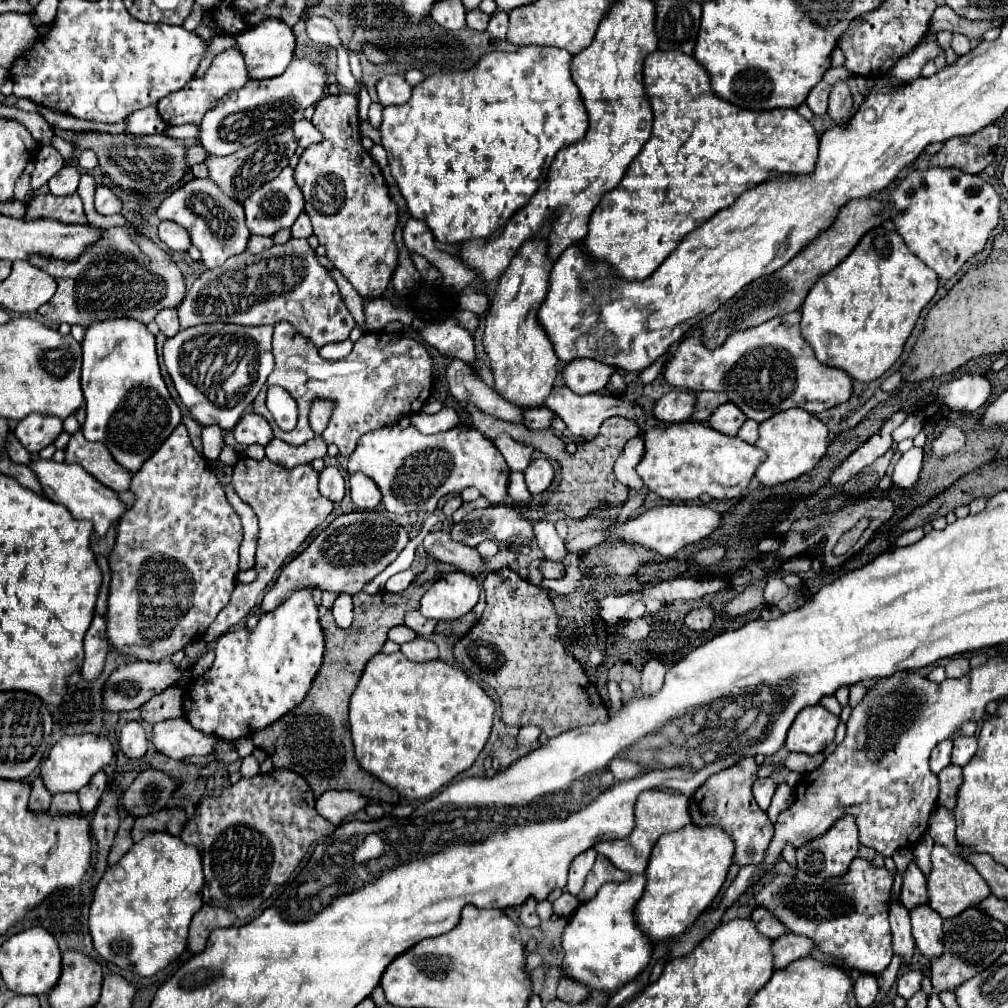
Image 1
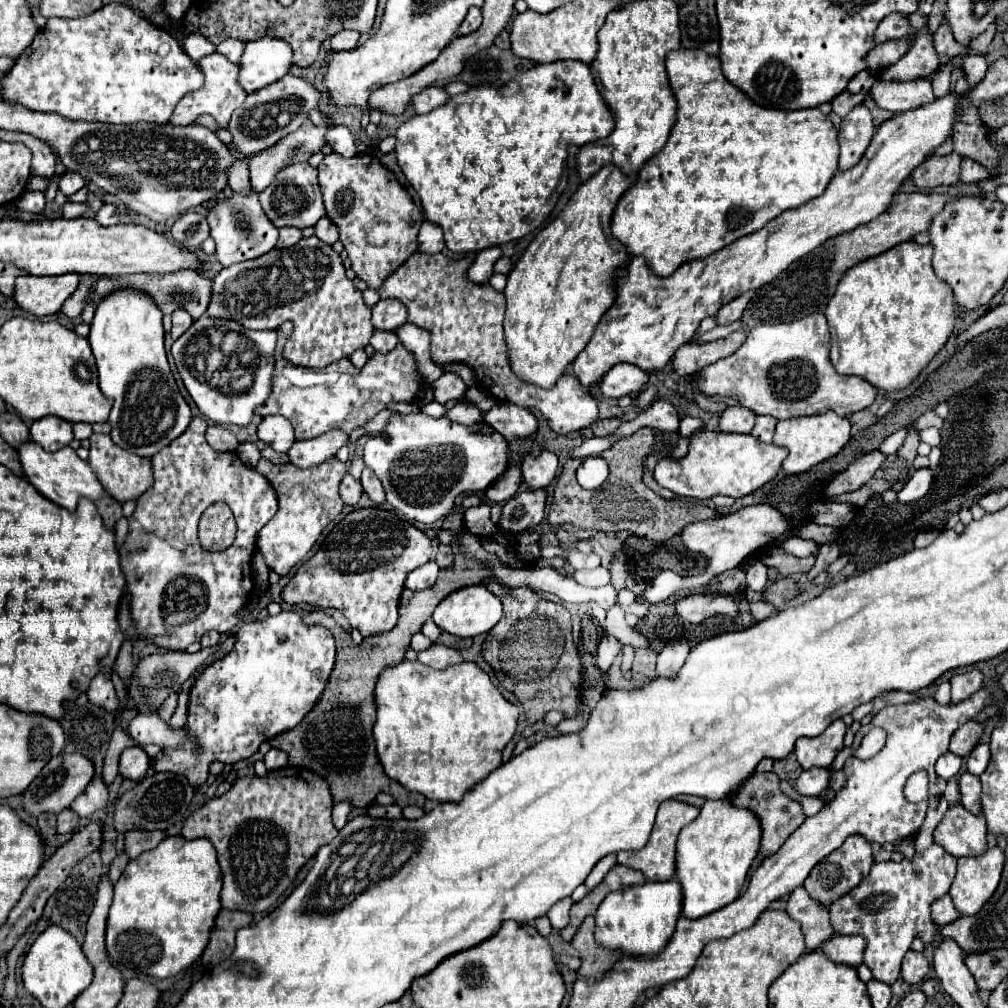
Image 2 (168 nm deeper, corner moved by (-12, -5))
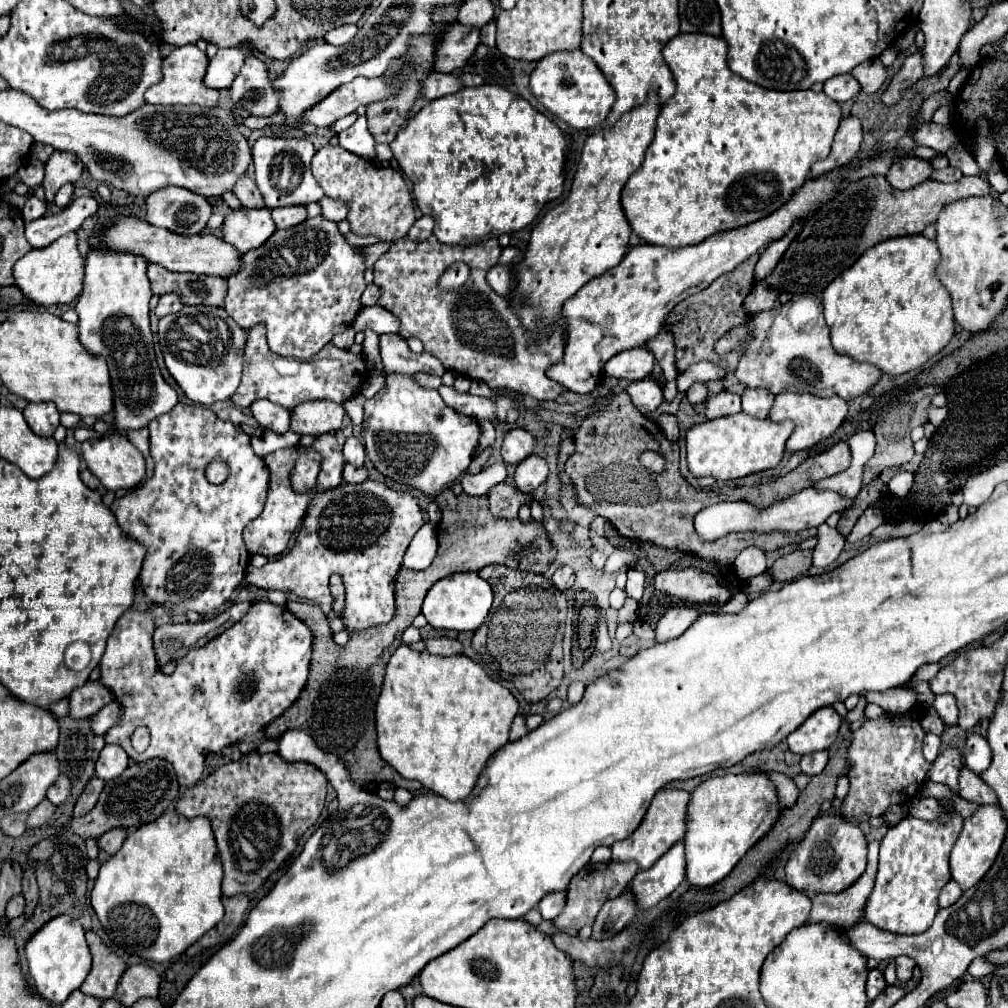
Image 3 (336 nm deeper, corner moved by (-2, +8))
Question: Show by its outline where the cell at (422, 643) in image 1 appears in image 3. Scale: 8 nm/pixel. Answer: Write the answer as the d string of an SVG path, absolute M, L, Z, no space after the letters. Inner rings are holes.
M436 637L436 639L422 639L426 645L426 651L432 655L456 655L462 653L462 645L456 639L448 637Z

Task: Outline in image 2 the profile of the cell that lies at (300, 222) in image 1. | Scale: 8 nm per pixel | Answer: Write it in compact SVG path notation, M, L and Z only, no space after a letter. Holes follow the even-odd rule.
M328 216L320 218L314 228L316 228L316 236L318 236L322 242L334 244L334 242L338 240L338 226L334 226L334 222L330 222Z

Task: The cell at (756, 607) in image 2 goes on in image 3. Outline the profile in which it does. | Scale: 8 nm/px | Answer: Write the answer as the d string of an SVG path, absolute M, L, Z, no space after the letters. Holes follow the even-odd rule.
M736 593L728 599L728 603L724 603L724 607L720 611L722 613L740 613L746 605L748 605L748 595L746 593Z

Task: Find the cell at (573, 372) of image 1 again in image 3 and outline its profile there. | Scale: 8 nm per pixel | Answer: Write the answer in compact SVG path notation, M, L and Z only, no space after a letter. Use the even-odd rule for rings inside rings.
M640 347L640 349L630 349L630 351L622 351L622 353L614 355L606 363L604 371L608 377L634 383L634 381L646 379L650 375L652 367L654 367L652 353L648 353L646 347Z

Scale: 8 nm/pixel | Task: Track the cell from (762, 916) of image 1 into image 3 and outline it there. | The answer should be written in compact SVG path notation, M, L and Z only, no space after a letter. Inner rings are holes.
M880 841L868 843L868 867L852 887L840 893L818 893L816 897L812 897L810 923L826 923L834 929L844 929L848 925L854 925L856 921L862 921L860 905L864 905L864 897L868 897L868 893L872 891L872 881L876 877L878 865L878 847Z

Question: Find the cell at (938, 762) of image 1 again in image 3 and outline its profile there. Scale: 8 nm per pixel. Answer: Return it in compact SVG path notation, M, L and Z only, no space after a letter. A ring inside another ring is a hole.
M926 733L926 739L924 739L924 757L926 757L926 761L934 761L936 757L938 757L938 753L940 753L940 737L938 735L934 735L934 733Z

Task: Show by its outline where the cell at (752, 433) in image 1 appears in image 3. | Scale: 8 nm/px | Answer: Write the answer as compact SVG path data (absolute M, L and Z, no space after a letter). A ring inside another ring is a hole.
M746 389L742 393L742 411L756 417L756 419L766 419L772 403L774 403L774 397L768 391Z

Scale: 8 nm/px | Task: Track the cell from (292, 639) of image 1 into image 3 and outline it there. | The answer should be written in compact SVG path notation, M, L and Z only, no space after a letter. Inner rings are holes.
M266 601L254 603L248 613L228 631L212 639L208 645L190 651L176 663L176 671L168 677L160 671L154 649L152 649L152 631L154 617L142 611L126 611L112 635L108 637L106 653L100 661L100 681L114 693L116 701L122 705L124 715L118 725L114 725L106 733L106 743L118 743L124 751L136 761L146 761L152 757L166 759L174 765L178 783L182 787L192 787L198 783L204 771L204 755L202 751L222 751L224 747L242 741L246 735L254 735L264 729L270 721L280 717L300 695L306 685L310 659L312 659L312 631L304 621L294 617L288 609L280 605L272 605ZM138 727L150 729L150 745L144 753L136 753L130 745L130 737Z

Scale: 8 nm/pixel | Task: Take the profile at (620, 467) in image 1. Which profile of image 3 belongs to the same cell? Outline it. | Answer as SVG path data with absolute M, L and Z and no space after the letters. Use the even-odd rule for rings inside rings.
M694 383L688 391L686 391L686 397L688 397L688 403L690 405L698 405L706 399L706 383Z

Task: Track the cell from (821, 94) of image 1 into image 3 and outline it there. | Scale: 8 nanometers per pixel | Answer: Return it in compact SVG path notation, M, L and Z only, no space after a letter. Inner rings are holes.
M850 73L836 75L824 83L824 93L838 103L844 103L844 101L856 97L858 91L860 91L860 83Z

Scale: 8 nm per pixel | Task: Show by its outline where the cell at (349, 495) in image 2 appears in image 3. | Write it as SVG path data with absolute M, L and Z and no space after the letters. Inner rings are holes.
M344 465L344 471L342 471L342 483L362 483L362 481L366 481L366 477L368 477L368 473L366 473L366 469L362 467L362 469L358 469L358 467L354 467L354 465Z

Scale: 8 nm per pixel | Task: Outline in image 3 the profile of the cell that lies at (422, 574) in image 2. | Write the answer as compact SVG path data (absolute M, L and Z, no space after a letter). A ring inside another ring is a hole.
M428 521L420 531L414 535L410 547L406 549L402 565L412 571L424 571L430 567L432 559L436 557L438 549L438 537L436 537L436 527Z

